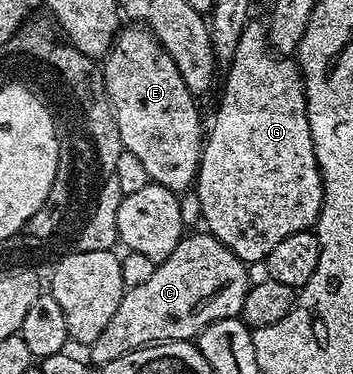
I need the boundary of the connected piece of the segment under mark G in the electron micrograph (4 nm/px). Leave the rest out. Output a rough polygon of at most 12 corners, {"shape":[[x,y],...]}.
{"shape":[[247,21],[204,138],[205,229],[261,263],[310,230],[302,72]]}

